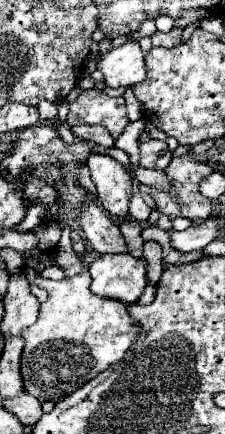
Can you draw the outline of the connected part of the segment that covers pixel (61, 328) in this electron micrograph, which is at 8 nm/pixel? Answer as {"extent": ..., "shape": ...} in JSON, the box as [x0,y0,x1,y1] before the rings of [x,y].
{"extent":[22,268,140,402],"shape":[[[26,268],[26,278],[30,284],[44,288],[48,300],[40,306],[38,322],[22,330],[22,338],[26,340],[22,352],[24,386],[40,402],[58,402],[90,382],[98,372],[120,362],[132,342],[136,342],[140,324],[126,312],[126,304],[120,300],[100,298],[90,292],[88,270],[54,282],[40,278],[34,268]]]}

